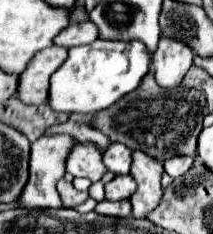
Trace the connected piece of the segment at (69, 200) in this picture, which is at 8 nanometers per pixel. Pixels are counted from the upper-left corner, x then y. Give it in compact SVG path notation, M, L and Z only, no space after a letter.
M64 178L58 180L56 190L58 190L64 206L68 206L68 208L74 208L74 206L82 204L82 202L88 198L88 192L78 192L78 190L72 186L72 182L66 182Z

